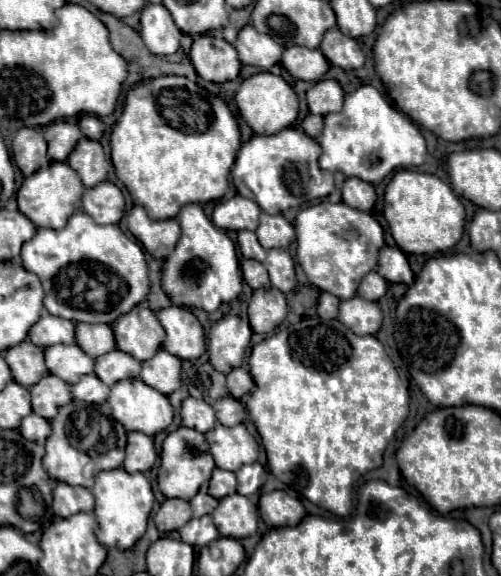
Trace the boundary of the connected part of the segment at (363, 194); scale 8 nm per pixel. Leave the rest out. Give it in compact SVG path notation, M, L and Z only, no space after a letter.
M346 179L342 187L342 201L360 211L370 211L376 201L376 193L374 187L362 179Z

